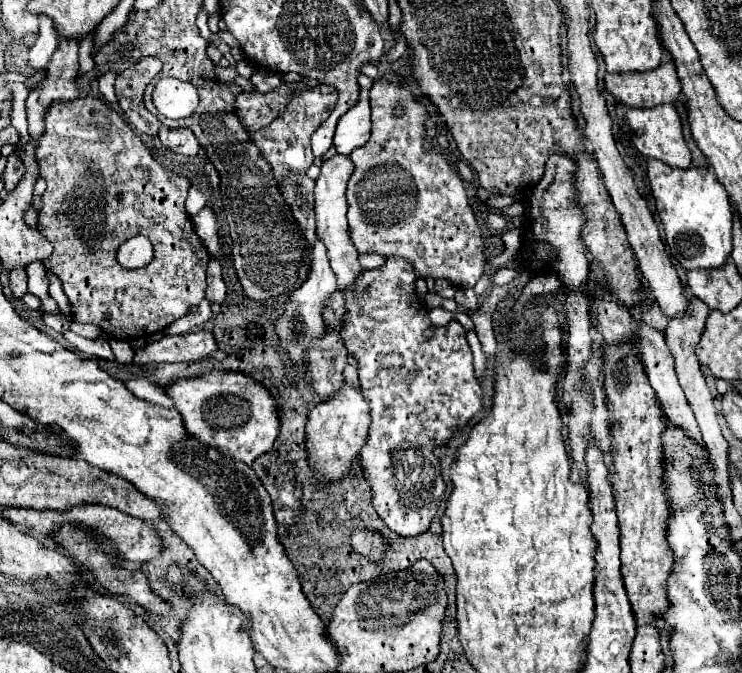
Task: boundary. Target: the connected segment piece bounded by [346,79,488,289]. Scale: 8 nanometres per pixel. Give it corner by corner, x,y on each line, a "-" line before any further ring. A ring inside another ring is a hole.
378,79
370,89
370,107
372,107
372,135
368,143
356,149
350,159
354,161
354,173
348,181
348,223
350,237
360,253
378,253
384,257
404,257
414,265
418,277
432,275
434,279
448,279
460,289
474,287
482,277
486,267
484,243
480,227
474,219
472,207
468,203
464,183
456,169
450,165
448,157
438,151
426,151
424,139
426,129
424,121
428,119
426,107
412,97
406,87
-
402,105
404,115
396,117
394,109

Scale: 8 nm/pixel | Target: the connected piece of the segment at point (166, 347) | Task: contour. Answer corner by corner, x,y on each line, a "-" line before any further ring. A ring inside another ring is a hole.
196,331
184,335
164,335
160,341
134,349
134,363
182,363
200,361
218,345
212,333

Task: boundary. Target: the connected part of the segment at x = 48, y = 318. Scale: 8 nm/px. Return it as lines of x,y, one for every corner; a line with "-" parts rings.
40,311
40,315
42,315
44,325
48,325
50,329
54,329
58,333
64,333
64,331
70,329
68,315
64,315
64,313
46,313
46,311

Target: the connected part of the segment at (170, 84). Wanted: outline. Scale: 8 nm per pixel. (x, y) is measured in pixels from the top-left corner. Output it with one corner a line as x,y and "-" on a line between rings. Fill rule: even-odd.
164,77
156,83
152,99
156,109
170,119
190,117
190,113
198,107
196,87
172,77

